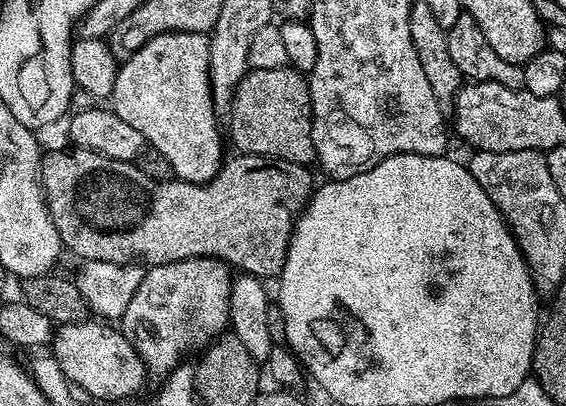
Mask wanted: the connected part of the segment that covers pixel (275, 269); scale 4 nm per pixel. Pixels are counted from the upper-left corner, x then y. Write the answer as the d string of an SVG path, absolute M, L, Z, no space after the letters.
M73 147L69 151L53 151L44 156L41 160L41 174L39 182L41 193L45 196L45 205L49 210L51 221L61 238L62 248L73 255L78 255L81 261L111 261L112 263L136 263L138 265L148 265L158 267L167 265L175 261L184 259L200 259L202 257L212 257L220 259L229 264L230 268L238 272L253 275L254 278L262 281L269 281L269 278L280 276L289 242L293 236L293 225L298 215L305 209L305 204L309 202L314 190L313 175L309 172L308 166L282 159L268 159L265 155L247 155L244 153L233 153L233 156L226 158L222 162L217 176L210 179L208 183L186 183L185 180L170 177L164 181L151 178L148 173L142 171L136 162L124 163L115 161L109 157L103 157L94 151L88 151L82 147Z

